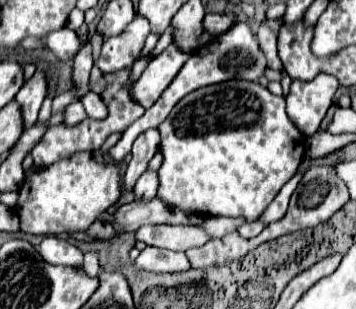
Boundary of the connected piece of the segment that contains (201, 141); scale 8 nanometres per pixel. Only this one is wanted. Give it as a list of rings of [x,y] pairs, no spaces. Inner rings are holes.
[[[228,80],[198,88],[184,96],[158,126],[160,152],[164,162],[158,170],[158,198],[186,212],[210,216],[244,216],[254,222],[274,200],[280,188],[294,176],[302,156],[302,132],[288,120],[284,96],[274,96],[268,88],[248,80]]]

